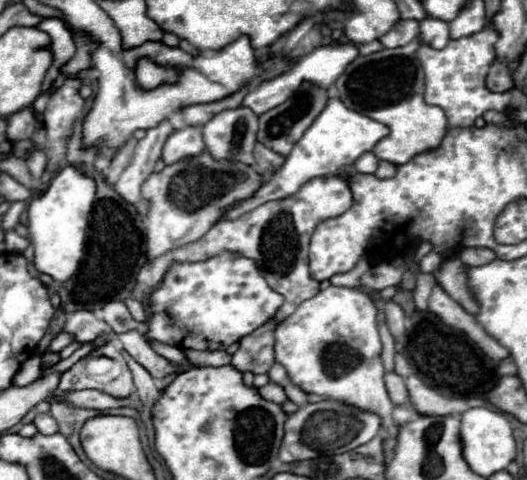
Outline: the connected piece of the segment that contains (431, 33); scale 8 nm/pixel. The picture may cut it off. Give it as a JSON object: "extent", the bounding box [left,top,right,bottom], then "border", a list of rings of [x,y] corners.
{"extent":[420,18,450,48],"border":[[[424,18],[420,22],[420,36],[424,44],[430,44],[432,48],[444,48],[450,40],[448,22],[438,18]]]}

